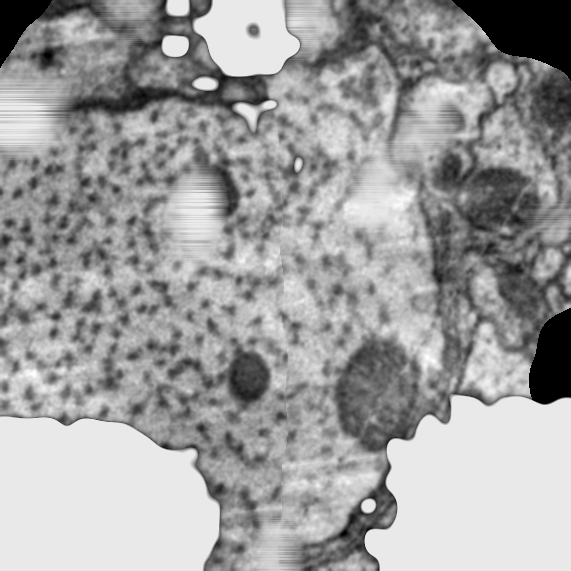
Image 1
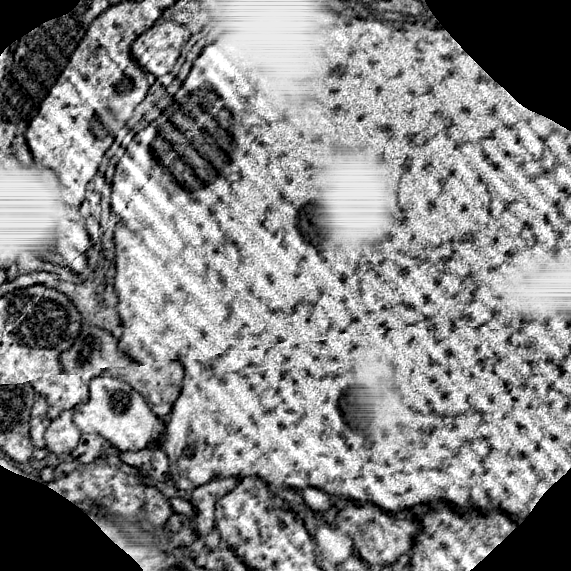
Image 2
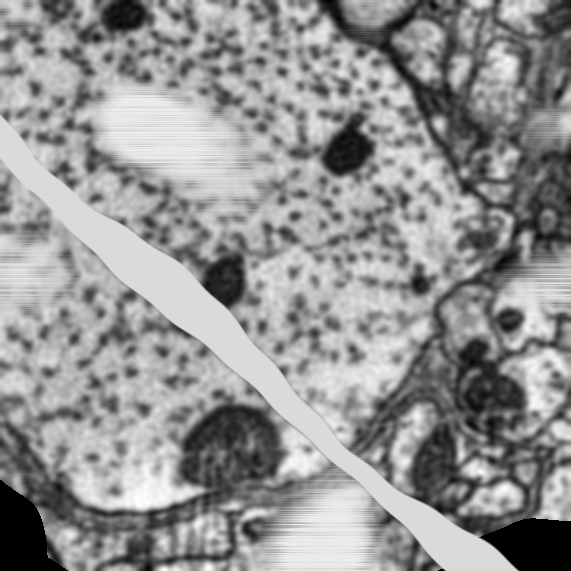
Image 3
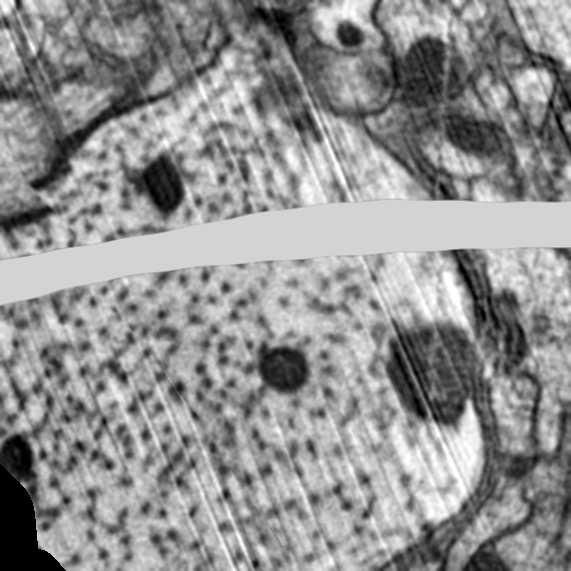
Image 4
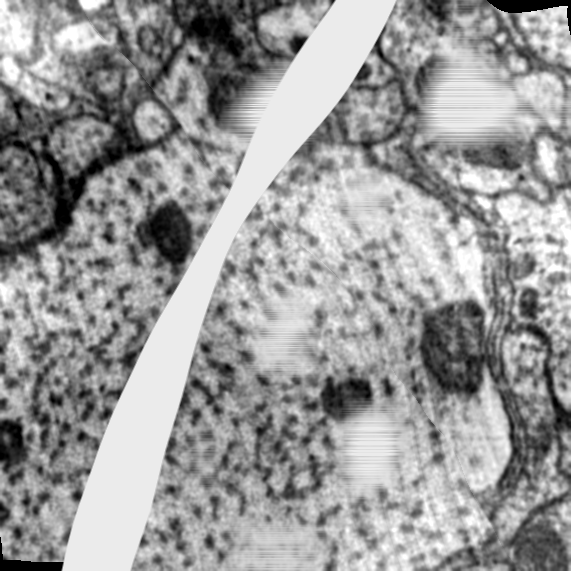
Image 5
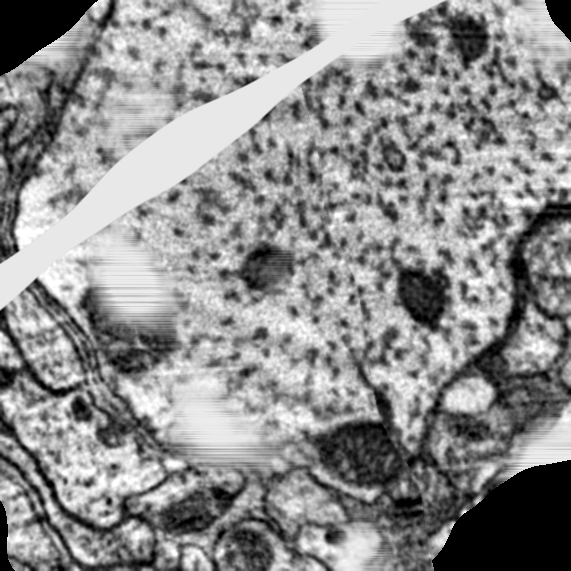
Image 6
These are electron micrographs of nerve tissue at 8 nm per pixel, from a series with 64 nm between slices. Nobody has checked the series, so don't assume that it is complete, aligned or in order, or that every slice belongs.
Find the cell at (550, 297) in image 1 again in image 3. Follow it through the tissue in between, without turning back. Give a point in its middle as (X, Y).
(455, 491)

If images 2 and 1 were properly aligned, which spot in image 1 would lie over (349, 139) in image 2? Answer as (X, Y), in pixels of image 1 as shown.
(227, 464)

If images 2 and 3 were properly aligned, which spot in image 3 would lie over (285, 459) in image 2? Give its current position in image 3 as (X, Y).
(427, 165)

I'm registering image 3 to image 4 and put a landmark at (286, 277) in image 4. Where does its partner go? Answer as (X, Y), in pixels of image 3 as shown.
(318, 273)

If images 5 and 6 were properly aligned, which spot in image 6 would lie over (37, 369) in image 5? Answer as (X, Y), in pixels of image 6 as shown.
(478, 111)

